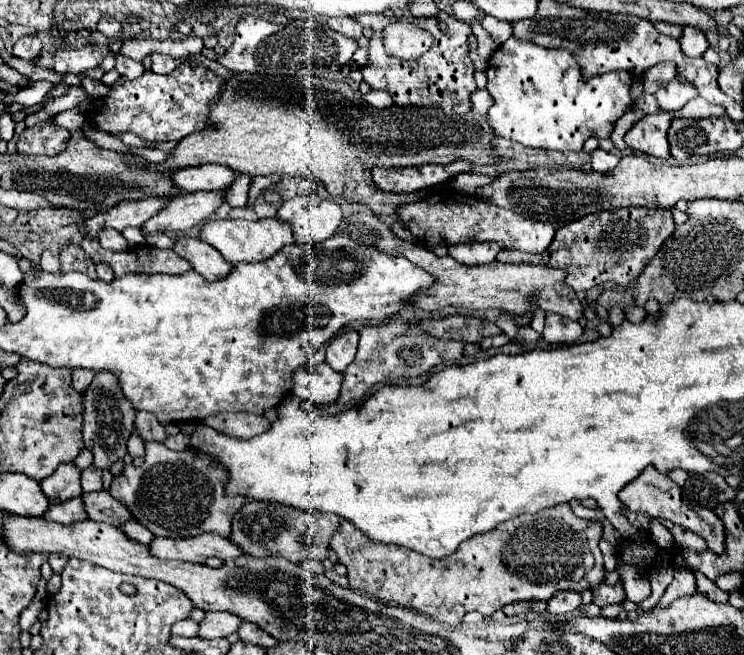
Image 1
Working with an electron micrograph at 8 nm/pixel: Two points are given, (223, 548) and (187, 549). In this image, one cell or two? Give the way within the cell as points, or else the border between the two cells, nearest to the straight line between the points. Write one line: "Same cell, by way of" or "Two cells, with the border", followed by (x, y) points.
Same cell, by way of (204, 541)

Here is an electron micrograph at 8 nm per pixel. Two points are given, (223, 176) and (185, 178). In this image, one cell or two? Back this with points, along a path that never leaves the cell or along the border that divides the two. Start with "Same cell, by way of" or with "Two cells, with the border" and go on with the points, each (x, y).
Same cell, by way of (200, 179), (188, 182)

